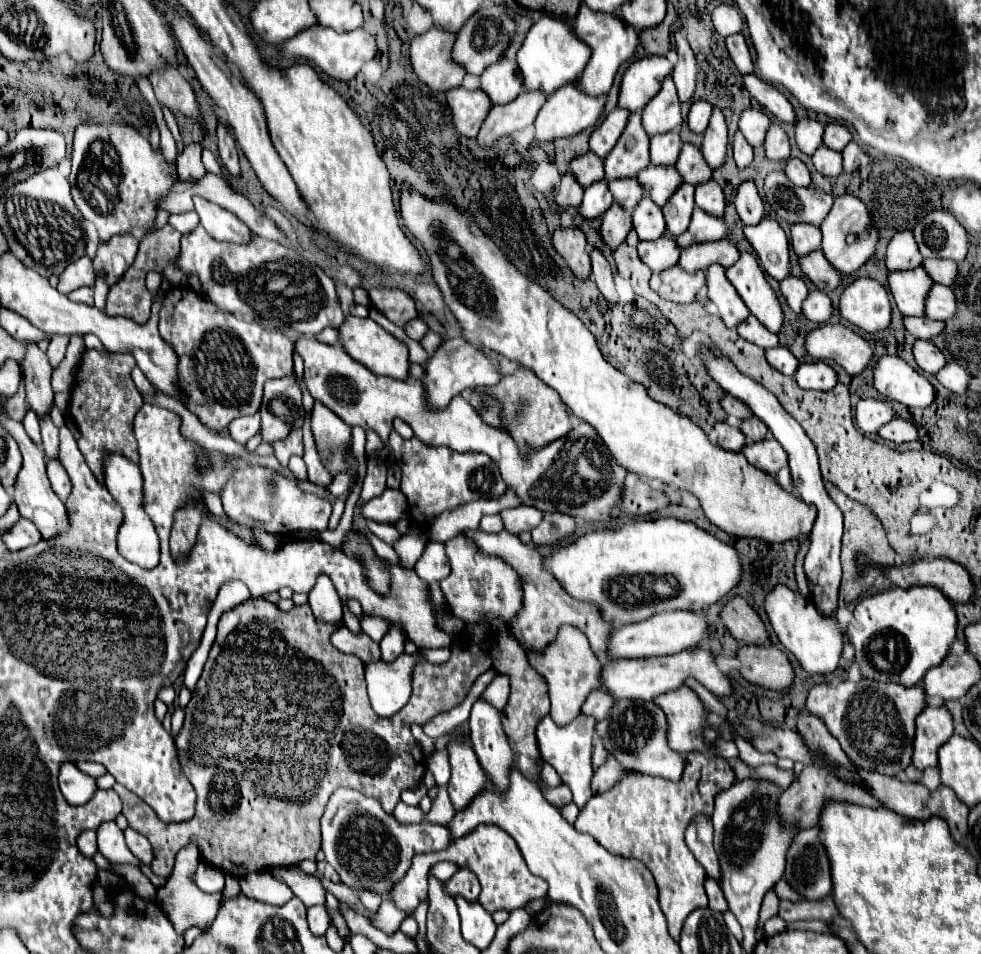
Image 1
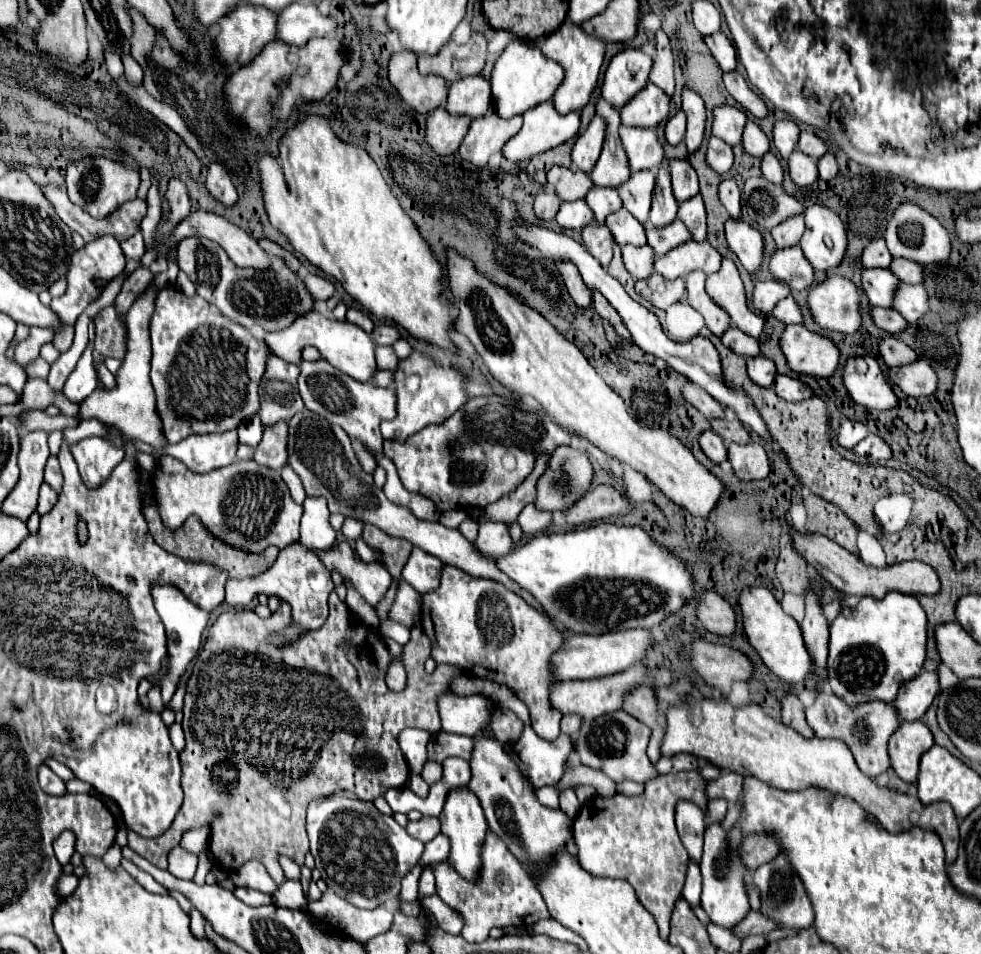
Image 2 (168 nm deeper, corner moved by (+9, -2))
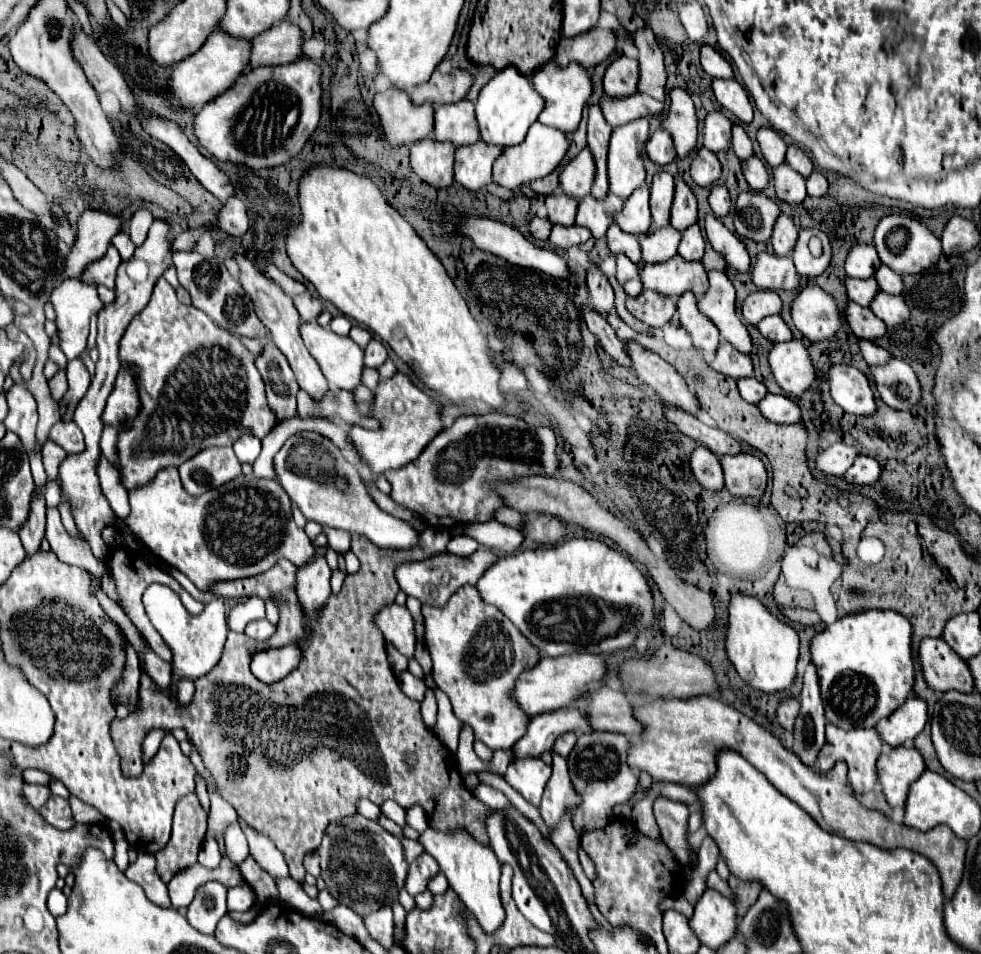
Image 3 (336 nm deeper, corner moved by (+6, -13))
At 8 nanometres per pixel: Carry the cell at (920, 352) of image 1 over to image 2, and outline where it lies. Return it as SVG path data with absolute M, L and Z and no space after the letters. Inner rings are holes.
M895 337L881 339L879 349L881 349L881 355L889 367L905 367L919 359L919 355L909 345L905 345L903 341L899 341Z

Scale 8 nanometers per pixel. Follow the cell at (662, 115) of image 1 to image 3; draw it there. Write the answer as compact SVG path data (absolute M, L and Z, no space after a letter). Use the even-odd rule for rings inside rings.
M636 92L632 96L624 96L624 98L610 98L604 94L600 98L600 108L610 126L622 126L626 122L632 122L634 118L660 114L664 104L646 94Z

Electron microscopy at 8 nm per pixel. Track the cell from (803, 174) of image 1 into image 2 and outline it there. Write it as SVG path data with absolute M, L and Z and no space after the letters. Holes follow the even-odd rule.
M769 151L769 153L761 159L761 171L763 171L763 177L769 179L771 183L777 183L777 185L783 183L783 165L781 165L781 161L775 157L775 153Z

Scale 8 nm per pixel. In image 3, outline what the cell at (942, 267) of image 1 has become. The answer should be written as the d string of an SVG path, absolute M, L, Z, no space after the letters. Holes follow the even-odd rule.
M880 266L874 272L874 278L878 282L878 288L886 294L900 294L902 292L902 278L900 274L894 274L890 268Z

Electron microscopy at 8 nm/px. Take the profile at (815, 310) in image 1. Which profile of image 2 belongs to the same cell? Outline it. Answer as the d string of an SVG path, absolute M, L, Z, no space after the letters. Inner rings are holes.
M789 295L787 299L779 301L775 311L771 311L773 317L777 317L779 321L783 321L785 325L791 325L791 323L803 323L803 315L801 315L801 309L797 305L797 301Z

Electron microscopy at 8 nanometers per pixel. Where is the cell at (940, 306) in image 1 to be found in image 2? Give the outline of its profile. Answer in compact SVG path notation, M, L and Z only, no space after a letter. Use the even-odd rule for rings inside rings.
M901 283L895 295L895 311L899 311L909 323L917 323L929 311L929 295L923 285Z

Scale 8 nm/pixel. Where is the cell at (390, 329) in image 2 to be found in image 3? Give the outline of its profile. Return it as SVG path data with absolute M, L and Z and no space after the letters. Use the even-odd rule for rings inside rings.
M370 340L366 350L364 350L364 366L366 368L378 368L380 364L384 364L384 360L388 358L386 346L380 340Z

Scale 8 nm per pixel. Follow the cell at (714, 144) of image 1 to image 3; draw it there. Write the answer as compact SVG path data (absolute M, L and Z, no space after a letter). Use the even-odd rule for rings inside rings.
M682 88L670 90L670 108L666 118L660 122L662 130L670 132L674 140L674 150L680 158L696 148L698 120L692 98Z

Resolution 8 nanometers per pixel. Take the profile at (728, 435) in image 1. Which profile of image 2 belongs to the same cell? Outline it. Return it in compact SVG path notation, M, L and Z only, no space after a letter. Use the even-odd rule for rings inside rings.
M703 431L699 437L699 445L703 449L703 453L713 461L713 463L721 463L727 459L727 447L723 443L723 439L715 433L715 431Z

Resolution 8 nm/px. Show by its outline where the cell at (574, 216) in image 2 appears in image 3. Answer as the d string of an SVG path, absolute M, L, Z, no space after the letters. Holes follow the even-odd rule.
M552 226L552 234L548 240L556 248L570 248L570 246L584 244L590 236L592 236L590 230L582 226Z

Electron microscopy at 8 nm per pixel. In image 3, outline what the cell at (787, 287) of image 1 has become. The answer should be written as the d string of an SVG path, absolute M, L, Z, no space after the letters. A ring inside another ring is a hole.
M756 290L742 302L742 318L748 324L758 324L762 318L778 314L782 308L780 296L770 290Z

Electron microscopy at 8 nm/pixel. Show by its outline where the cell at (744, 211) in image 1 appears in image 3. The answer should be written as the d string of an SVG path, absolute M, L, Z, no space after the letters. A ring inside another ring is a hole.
M714 186L710 190L710 196L708 196L708 202L710 202L710 208L712 212L720 218L720 216L726 216L730 212L730 194L726 190L726 186Z

